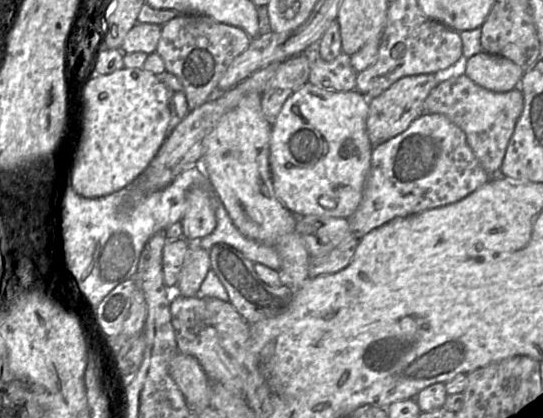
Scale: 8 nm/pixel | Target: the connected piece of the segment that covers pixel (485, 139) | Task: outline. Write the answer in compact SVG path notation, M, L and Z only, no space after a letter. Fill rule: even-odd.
M464 73L442 79L423 103L424 113L443 114L463 130L468 145L490 176L500 172L508 142L523 108L524 96L519 87L507 92L493 92L479 86Z

